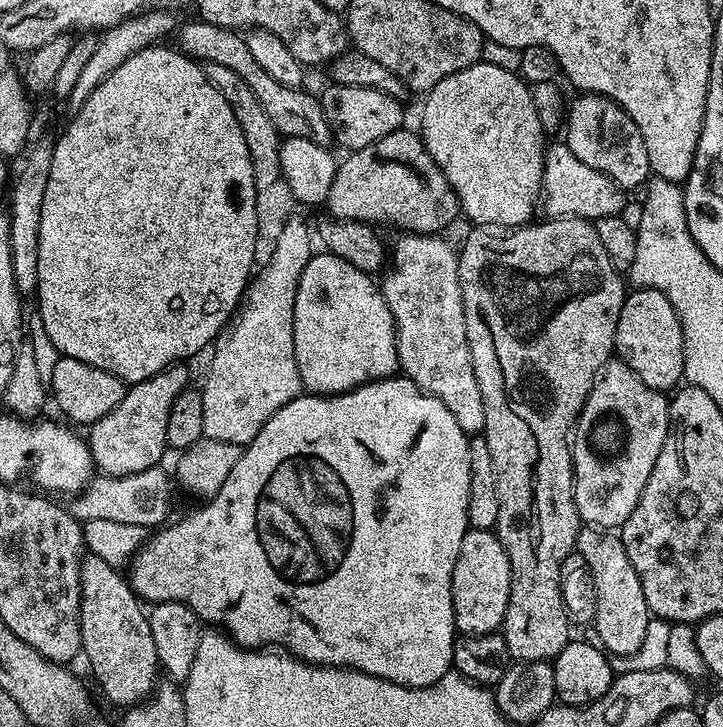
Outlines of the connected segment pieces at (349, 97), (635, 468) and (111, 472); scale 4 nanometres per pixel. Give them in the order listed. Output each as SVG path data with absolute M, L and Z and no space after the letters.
M329 83L327 87L324 93L319 93L318 99L326 114L326 122L330 126L335 143L340 143L344 150L370 146L378 142L378 138L386 138L386 134L397 132L405 123L405 105L390 98L390 94L382 94L382 90L333 83Z
M618 358L609 359L601 368L570 433L572 493L585 525L616 530L626 522L626 518L630 518L630 510L638 506L638 498L642 498L642 490L646 490L646 478L650 478L650 470L654 470L654 462L658 462L662 442L666 442L668 401L665 393L646 386L646 382L642 382L642 378L638 378L638 374Z
M187 363L174 364L125 391L122 402L110 410L86 432L88 449L93 465L105 476L124 476L150 470L161 463L164 452L169 451L166 426L170 422L170 408L178 394L189 387Z

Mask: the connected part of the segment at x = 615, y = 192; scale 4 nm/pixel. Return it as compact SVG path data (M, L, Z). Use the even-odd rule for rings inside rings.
M549 143L544 149L544 173L541 178L542 210L548 218L577 216L580 220L595 221L598 218L610 218L621 215L625 210L625 189L616 185L610 177L586 166L574 154L567 143Z

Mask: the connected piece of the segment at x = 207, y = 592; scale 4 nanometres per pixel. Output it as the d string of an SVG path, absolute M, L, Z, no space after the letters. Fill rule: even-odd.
M403 374L387 376L384 380L375 380L369 384L358 386L349 392L339 392L337 396L313 396L311 394L301 394L293 398L290 402L286 402L286 406L282 406L282 410L278 410L278 414L274 414L274 418L270 418L270 422L266 422L266 426L262 426L262 430L258 430L258 438L254 438L243 449L240 459L234 463L234 468L230 472L230 476L226 478L226 482L222 483L222 488L218 490L216 496L212 497L197 512L192 512L189 516L181 518L177 524L169 523L167 526L161 527L159 531L151 537L154 546L149 546L147 542L140 547L140 551L132 557L130 561L130 569L132 568L132 576L130 572L130 583L137 596L144 602L159 602L161 600L177 600L186 606L190 606L190 610L194 610L194 614L199 616L201 621L210 623L212 626L219 626L227 635L242 648L250 648L253 650L263 649L265 646L279 646L281 649L287 650L291 655L305 660L307 664L322 664L333 668L357 668L359 672L365 672L371 676L377 676L383 680L389 680L395 684L401 684L407 688L425 688L434 682L438 682L438 678L449 675L452 668L452 646L458 639L456 623L454 622L454 606L452 605L452 575L454 574L454 566L458 558L458 550L462 546L462 538L468 533L468 503L470 502L470 458L468 457L468 441L469 433L461 432L460 427L450 414L450 410L446 410L446 406L442 406L442 402L438 398L434 398L429 392L423 392L414 381L408 379Z

